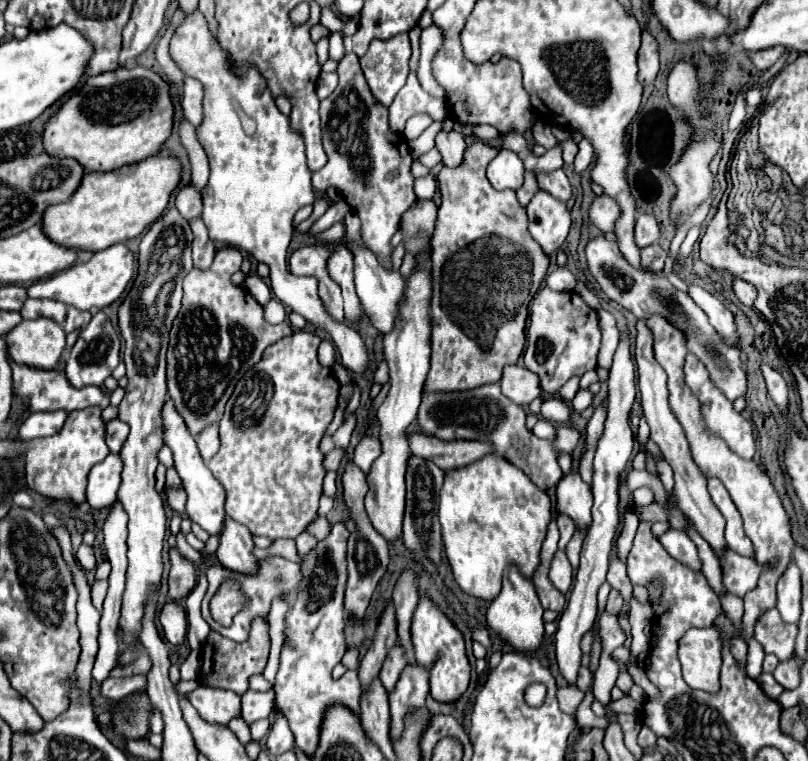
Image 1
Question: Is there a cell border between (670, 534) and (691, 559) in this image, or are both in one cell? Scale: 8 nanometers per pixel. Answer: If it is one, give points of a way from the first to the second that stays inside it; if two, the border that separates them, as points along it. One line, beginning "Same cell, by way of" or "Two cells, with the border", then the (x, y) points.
Same cell, by way of (686, 544)

